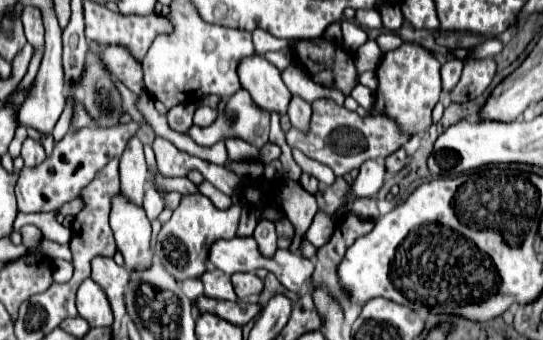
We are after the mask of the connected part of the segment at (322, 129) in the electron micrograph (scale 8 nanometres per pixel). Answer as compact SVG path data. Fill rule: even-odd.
M319 98L313 102L313 116L311 116L307 132L297 130L297 128L291 128L287 132L287 144L291 148L299 148L309 158L321 164L327 164L337 176L343 176L351 172L353 168L359 168L369 158L371 160L387 158L387 154L393 154L407 140L409 136L403 138L395 122L391 122L389 118L359 116L357 112L345 110L343 106L335 104L331 98Z

